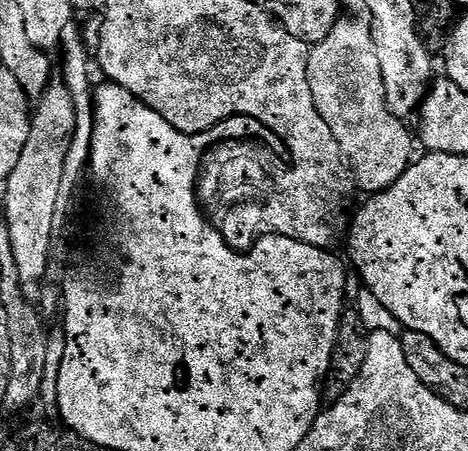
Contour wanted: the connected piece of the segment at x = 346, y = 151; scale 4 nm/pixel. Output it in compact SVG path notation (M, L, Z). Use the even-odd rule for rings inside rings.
M347 17L337 19L334 29L324 40L315 44L308 53L308 84L314 105L322 121L326 123L344 158L351 182L361 187L364 193L384 191L398 181L410 162L414 135L408 132L409 124L388 112L384 89L380 85L380 70L376 68L376 54L372 49L372 35L363 22L351 23Z

